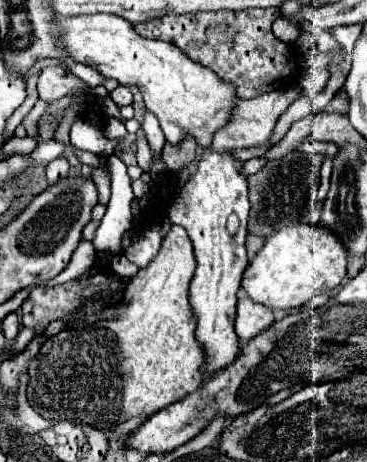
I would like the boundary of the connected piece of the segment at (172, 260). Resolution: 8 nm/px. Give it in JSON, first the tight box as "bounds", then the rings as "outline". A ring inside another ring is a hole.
{"bounds":[28,224,206,428],"outline":[[[172,224],[164,236],[158,256],[130,280],[124,294],[124,308],[116,320],[102,320],[76,330],[64,330],[48,338],[38,356],[28,366],[28,404],[46,420],[80,420],[96,428],[114,428],[138,414],[154,412],[182,400],[202,382],[202,366],[206,364],[204,346],[196,340],[198,318],[190,306],[190,280],[196,270],[196,258],[190,236],[178,224]]]}

